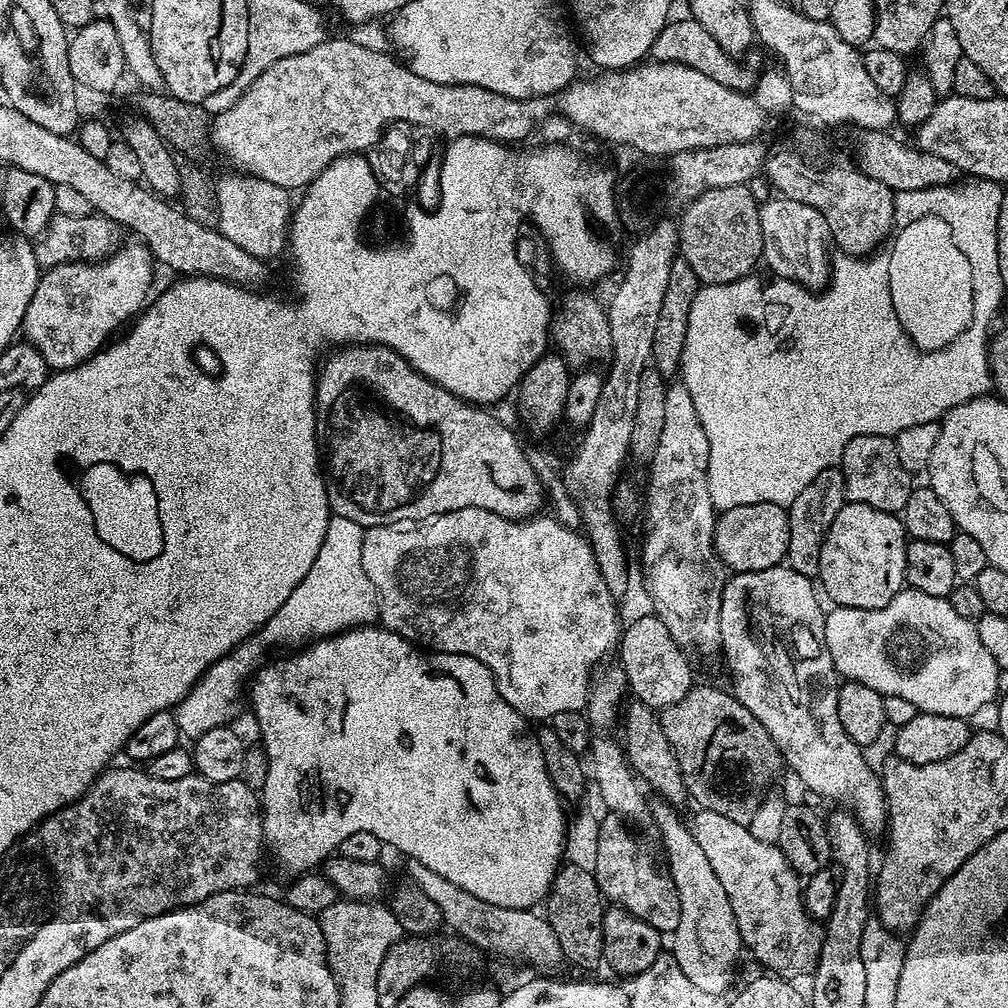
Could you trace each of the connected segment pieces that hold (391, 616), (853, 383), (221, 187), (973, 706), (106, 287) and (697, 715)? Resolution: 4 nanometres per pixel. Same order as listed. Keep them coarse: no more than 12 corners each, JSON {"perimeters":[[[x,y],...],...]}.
{"perimeters":[[[454,510],[365,531],[379,623],[584,712],[622,623],[588,537]],[[1001,185],[895,193],[823,290],[691,303],[679,375],[717,513],[794,502],[859,436],[993,391]],[[219,177],[217,231],[271,260],[287,245],[291,191]],[[905,586],[839,606],[845,681],[972,718],[1001,691],[975,623]],[[143,242],[54,265],[22,336],[49,369],[86,362],[145,307]],[[728,690],[659,713],[700,808],[751,825],[782,769]]]}

